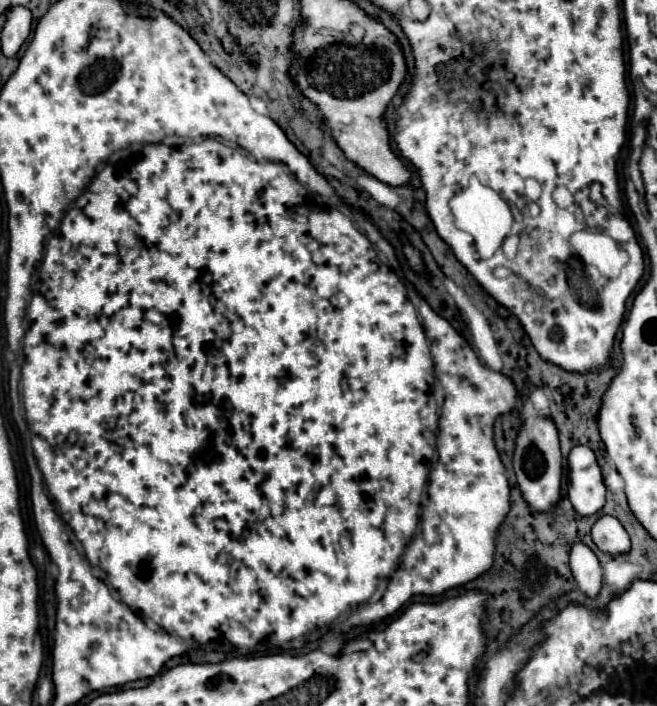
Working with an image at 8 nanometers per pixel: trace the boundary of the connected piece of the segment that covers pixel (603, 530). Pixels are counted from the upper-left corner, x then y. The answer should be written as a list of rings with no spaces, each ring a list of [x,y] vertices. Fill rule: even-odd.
[[[601,516],[595,522],[591,536],[593,536],[595,546],[605,554],[623,556],[623,554],[629,554],[629,550],[631,550],[627,530],[613,516]]]

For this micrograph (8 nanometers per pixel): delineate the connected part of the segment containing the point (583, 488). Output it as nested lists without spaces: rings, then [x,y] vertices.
[[[577,446],[569,454],[569,500],[577,514],[593,516],[605,506],[605,484],[595,454],[587,446]]]

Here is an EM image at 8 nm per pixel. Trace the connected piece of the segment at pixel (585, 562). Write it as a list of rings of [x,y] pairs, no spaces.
[[[577,544],[571,548],[571,572],[579,590],[587,598],[595,598],[601,590],[601,566],[597,556],[585,546]]]

